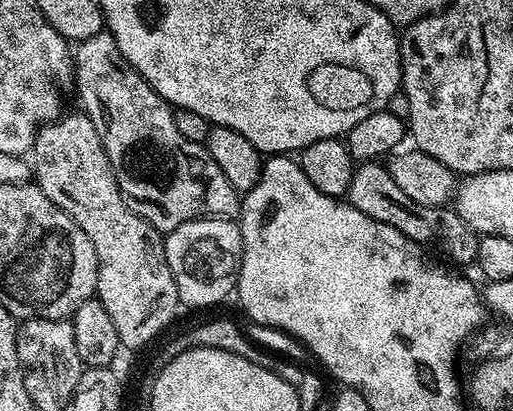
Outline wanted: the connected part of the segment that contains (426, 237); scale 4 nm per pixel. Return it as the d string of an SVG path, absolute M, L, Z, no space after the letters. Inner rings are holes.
M384 162L360 164L354 170L347 199L355 209L359 209L359 213L367 213L367 217L399 229L399 233L403 233L411 241L428 245L433 239L434 245L447 258L454 259L457 263L472 264L477 258L478 236L457 216L456 210L415 205L415 201L411 201L411 197L407 197L407 193L403 193L403 189L395 185L395 177L391 177Z

